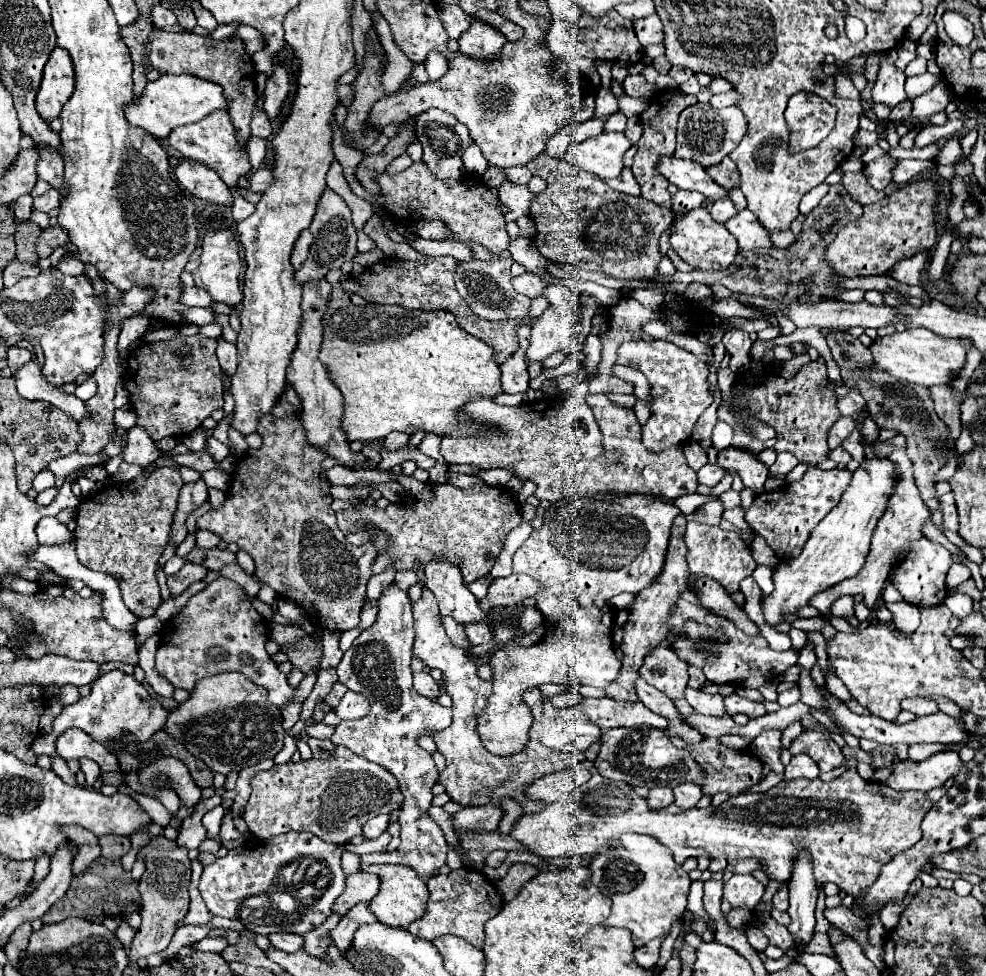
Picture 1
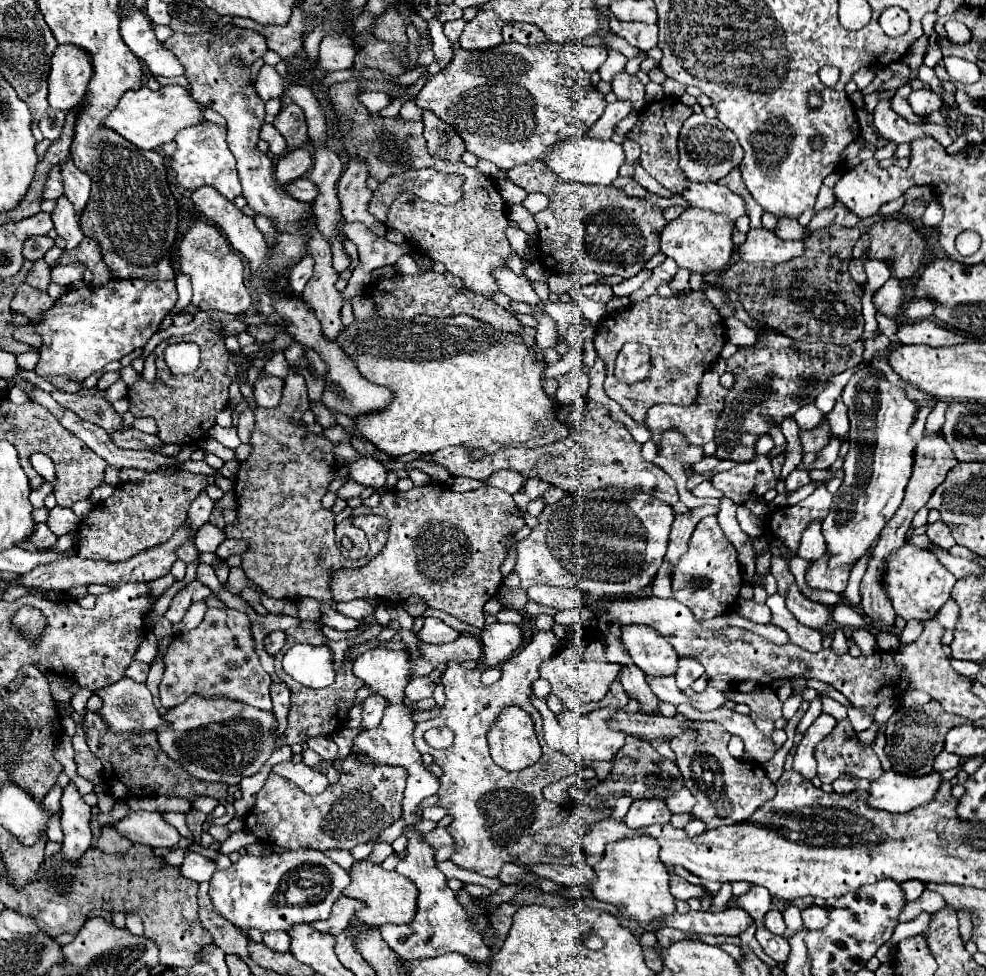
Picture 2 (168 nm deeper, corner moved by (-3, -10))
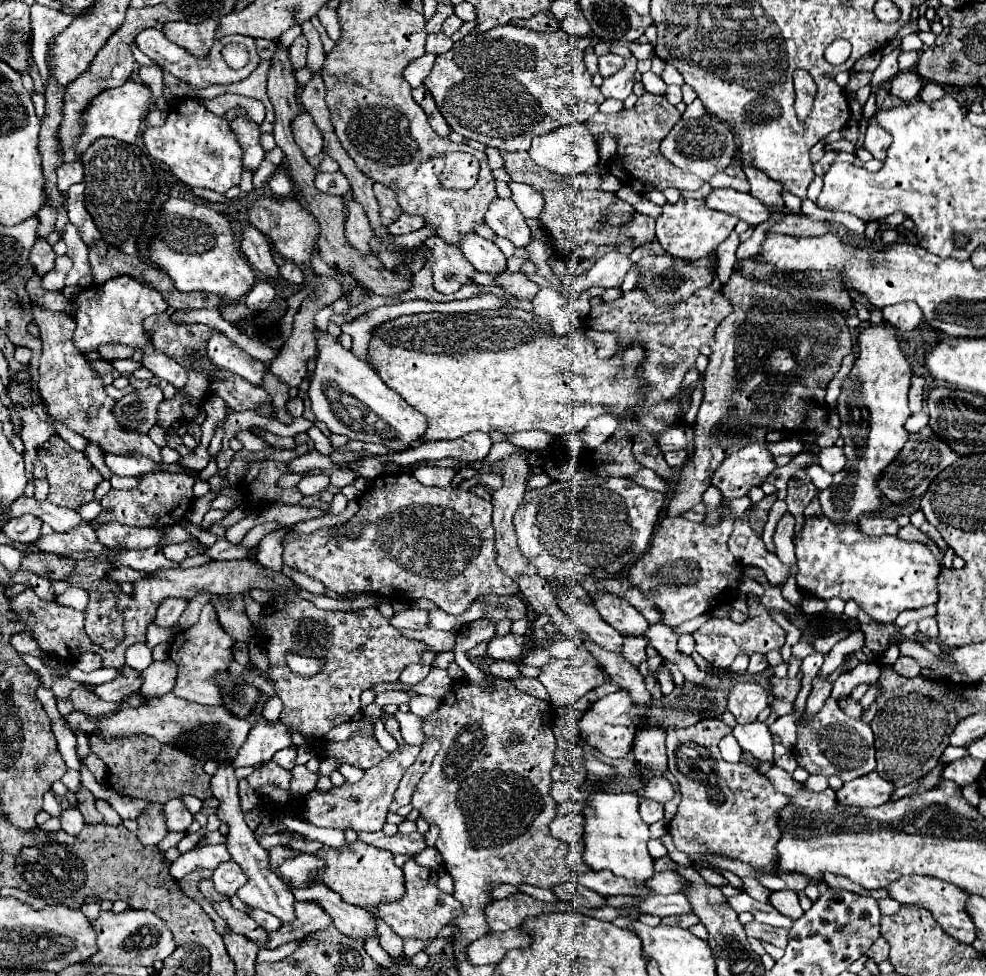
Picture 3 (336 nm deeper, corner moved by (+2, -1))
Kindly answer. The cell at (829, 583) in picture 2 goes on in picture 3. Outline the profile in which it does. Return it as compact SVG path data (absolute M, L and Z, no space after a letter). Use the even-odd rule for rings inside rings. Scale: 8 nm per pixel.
M825 515L811 517L805 521L803 533L795 537L795 553L797 553L797 585L805 591L811 591L815 597L829 599L855 599L859 607L865 609L875 621L893 623L895 617L905 609L921 609L927 605L935 605L939 599L937 593L937 575L941 565L937 563L935 555L923 543L905 541L897 535L881 535L881 537L867 537L861 533L857 525L835 525Z

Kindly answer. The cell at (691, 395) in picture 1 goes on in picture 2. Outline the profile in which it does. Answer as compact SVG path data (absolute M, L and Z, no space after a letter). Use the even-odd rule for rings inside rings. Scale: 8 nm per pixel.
M626 344L616 360L616 378L626 384L634 384L644 380L650 372L650 350L642 344Z

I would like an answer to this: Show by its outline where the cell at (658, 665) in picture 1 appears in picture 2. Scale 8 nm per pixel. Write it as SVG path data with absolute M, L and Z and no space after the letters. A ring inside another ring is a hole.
M626 624L620 626L620 632L626 650L646 676L658 678L666 674L676 674L678 654L658 634L658 630L646 624Z

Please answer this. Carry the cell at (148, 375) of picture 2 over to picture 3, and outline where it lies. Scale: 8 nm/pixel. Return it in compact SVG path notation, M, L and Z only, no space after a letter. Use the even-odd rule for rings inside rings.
M155 385L125 395L115 403L115 415L127 429L147 433L157 423L157 405L163 401L163 391Z

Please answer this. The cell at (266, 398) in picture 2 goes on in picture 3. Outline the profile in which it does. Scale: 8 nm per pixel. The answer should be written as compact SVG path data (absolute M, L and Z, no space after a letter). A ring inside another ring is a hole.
M213 333L207 343L209 359L223 369L229 369L243 379L247 379L253 385L263 385L265 375L269 371L269 365L263 361L253 359L243 349L239 349L235 343L231 343L223 333Z

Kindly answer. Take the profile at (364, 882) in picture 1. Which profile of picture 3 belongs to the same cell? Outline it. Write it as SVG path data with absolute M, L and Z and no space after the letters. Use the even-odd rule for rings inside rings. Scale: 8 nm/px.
M309 901L305 903L295 903L295 913L297 913L297 921L291 925L281 925L279 931L269 935L269 943L267 949L275 949L279 945L285 945L293 939L303 939L309 933L321 931L325 927L329 927L333 923L333 919L325 913L325 909L321 909L319 905L313 905Z

